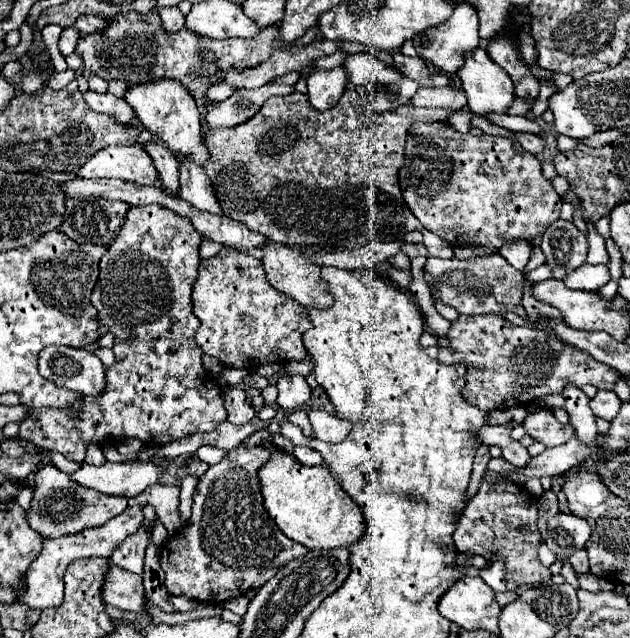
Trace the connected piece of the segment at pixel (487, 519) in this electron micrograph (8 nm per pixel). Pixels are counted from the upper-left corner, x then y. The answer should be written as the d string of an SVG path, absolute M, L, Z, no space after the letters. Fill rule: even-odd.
M485 470L479 492L469 500L463 518L459 518L457 534L453 536L455 546L461 554L493 554L495 560L505 564L507 590L517 590L517 586L539 586L551 580L551 572L537 558L537 548L541 542L537 530L537 500L521 486L497 482L491 470Z

